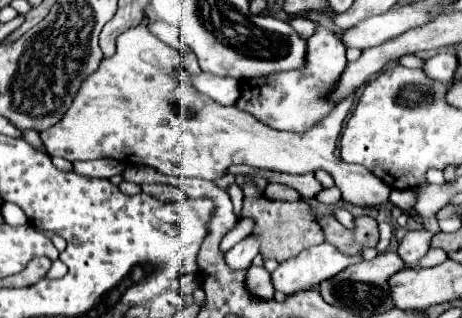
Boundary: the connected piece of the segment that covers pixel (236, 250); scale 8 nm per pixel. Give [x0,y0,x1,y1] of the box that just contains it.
[226,234,260,268]

